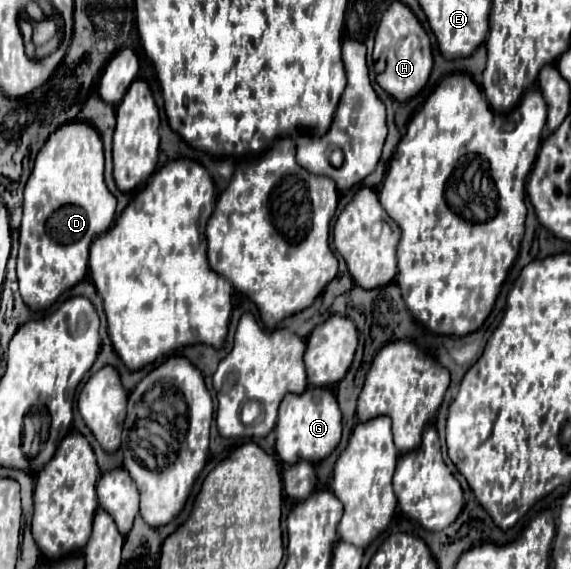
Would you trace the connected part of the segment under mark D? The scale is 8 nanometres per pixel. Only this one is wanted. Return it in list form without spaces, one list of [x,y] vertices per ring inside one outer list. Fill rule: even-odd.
[[[87,123],[59,127],[35,159],[25,187],[17,257],[19,293],[31,311],[47,309],[63,291],[85,279],[89,245],[113,225],[117,199],[103,181],[103,165],[101,137]]]

